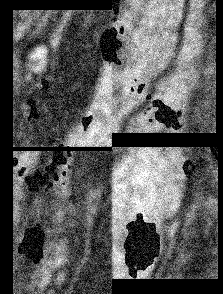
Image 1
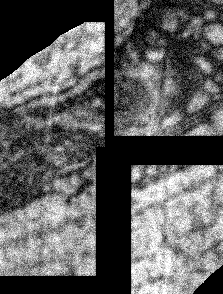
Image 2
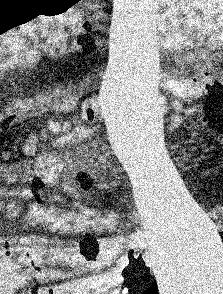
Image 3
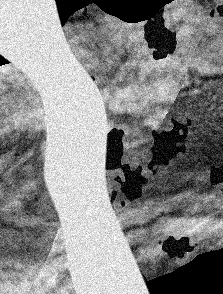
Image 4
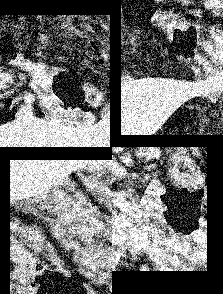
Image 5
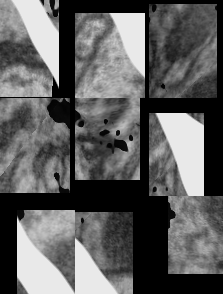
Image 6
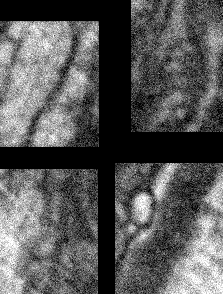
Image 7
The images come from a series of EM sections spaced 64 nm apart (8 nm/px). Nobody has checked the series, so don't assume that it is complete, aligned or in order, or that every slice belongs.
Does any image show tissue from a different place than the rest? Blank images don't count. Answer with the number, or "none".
6

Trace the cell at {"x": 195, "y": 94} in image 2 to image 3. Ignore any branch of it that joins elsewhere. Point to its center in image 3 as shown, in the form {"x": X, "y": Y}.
{"x": 29, "y": 147}

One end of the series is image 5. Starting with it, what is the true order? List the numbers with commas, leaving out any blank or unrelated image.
5, 1, 7, 3, 4, 2

